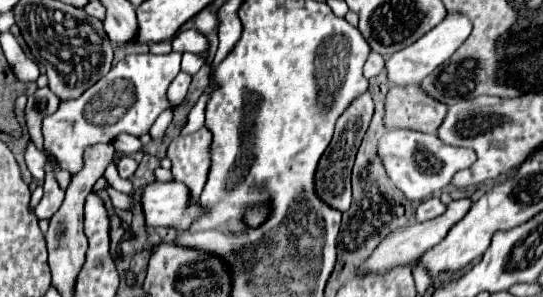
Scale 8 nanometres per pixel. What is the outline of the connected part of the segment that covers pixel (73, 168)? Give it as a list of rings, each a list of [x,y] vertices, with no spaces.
[[[151,52],[127,56],[125,60],[119,60],[111,68],[109,76],[101,78],[99,84],[85,90],[79,98],[61,102],[59,110],[43,120],[43,152],[47,158],[51,156],[53,162],[45,162],[45,194],[35,208],[37,218],[51,218],[63,202],[63,190],[59,188],[53,172],[55,166],[69,174],[77,174],[83,168],[83,150],[87,146],[113,142],[123,132],[135,136],[149,134],[161,112],[177,108],[177,104],[167,98],[167,88],[181,70],[181,56],[181,52],[163,56]]]

